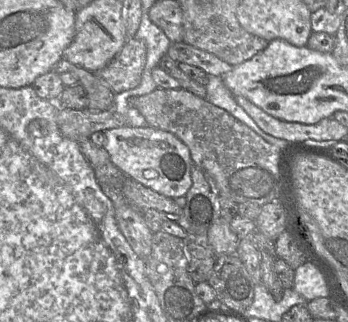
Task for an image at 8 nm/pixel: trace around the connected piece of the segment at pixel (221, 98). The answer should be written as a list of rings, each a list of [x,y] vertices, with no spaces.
[[[208,75],[204,86],[206,87],[205,98],[210,103],[226,110],[237,120],[250,127],[253,131],[266,140],[266,132],[264,132],[252,119],[252,117],[250,117],[246,111],[238,105],[233,94],[224,85],[222,77]]]

